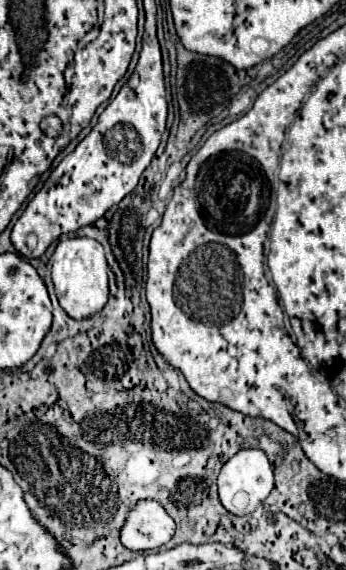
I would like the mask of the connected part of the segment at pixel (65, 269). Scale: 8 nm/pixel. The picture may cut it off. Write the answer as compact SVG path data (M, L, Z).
M63 238L59 240L51 260L51 278L55 284L57 300L61 308L75 320L83 320L107 304L109 288L107 288L107 272L109 264L105 258L105 250L97 240L91 238Z

